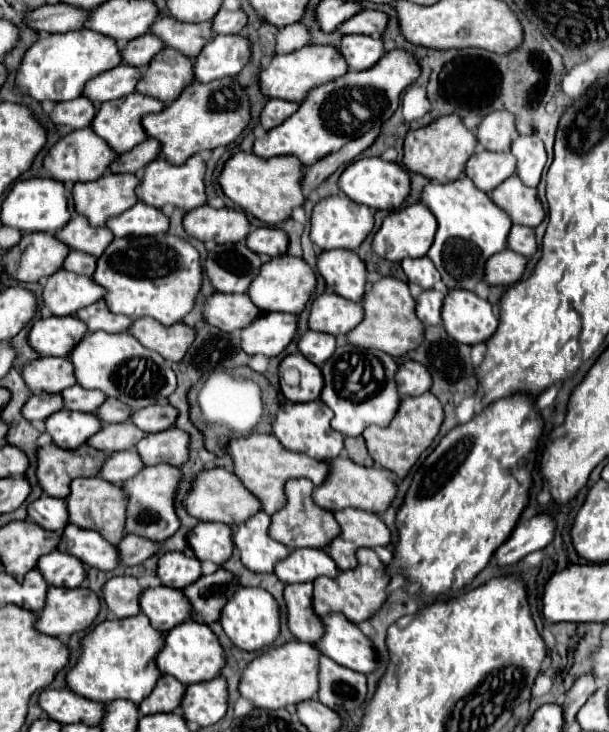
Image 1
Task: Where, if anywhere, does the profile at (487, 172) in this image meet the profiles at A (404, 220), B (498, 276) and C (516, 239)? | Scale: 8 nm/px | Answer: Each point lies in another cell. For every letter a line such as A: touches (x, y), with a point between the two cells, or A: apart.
A: apart
B: apart
C: apart

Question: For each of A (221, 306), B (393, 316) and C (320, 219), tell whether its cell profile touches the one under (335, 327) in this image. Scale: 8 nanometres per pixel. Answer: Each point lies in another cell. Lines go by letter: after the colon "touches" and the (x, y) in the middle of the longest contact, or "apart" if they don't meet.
A: apart
B: touches (360, 322)
C: apart

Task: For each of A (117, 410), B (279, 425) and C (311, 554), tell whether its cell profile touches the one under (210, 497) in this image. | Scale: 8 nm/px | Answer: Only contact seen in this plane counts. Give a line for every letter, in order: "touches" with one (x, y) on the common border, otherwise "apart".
A: apart
B: apart
C: apart

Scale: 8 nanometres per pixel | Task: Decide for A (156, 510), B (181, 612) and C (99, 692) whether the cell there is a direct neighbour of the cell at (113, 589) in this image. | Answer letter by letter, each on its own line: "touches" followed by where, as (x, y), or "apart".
A: apart
B: touches (139, 601)
C: touches (126, 617)

